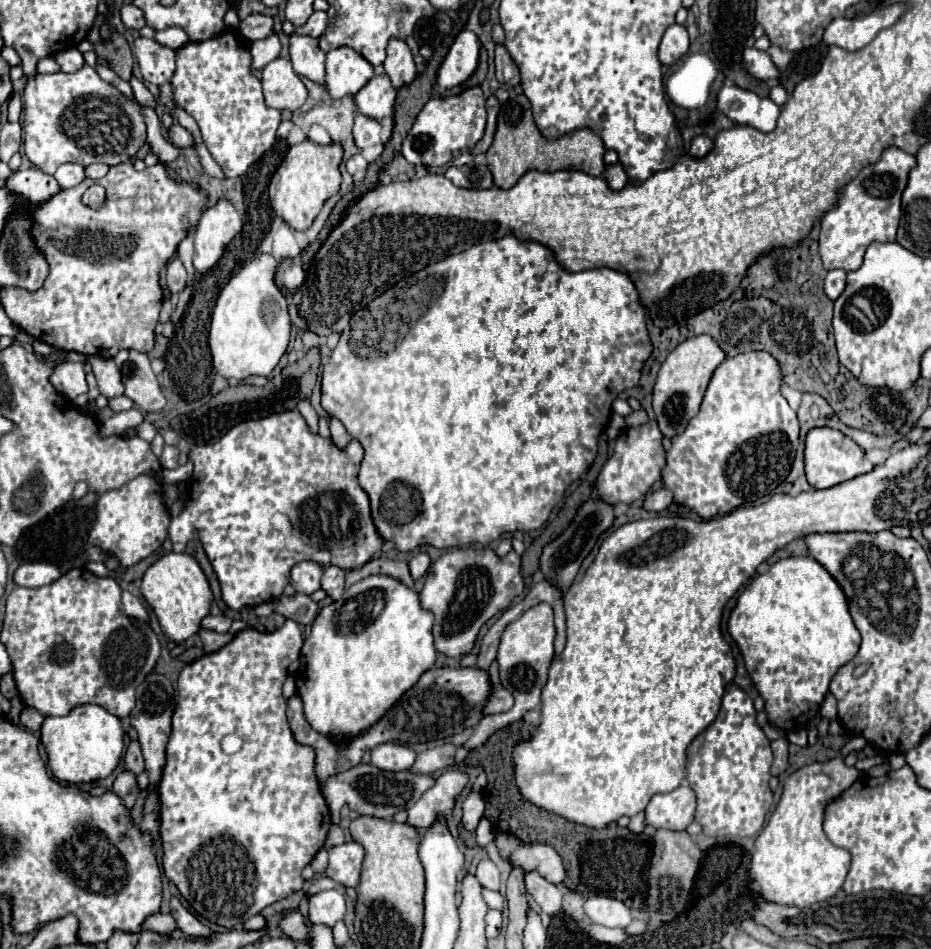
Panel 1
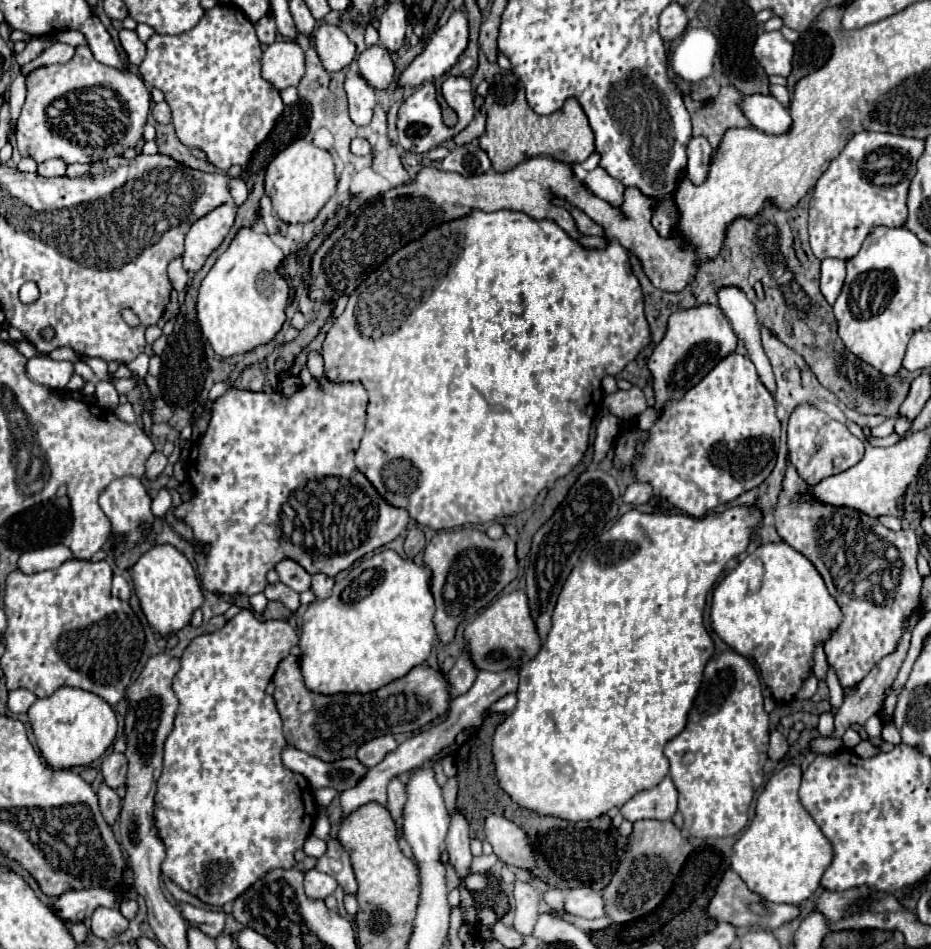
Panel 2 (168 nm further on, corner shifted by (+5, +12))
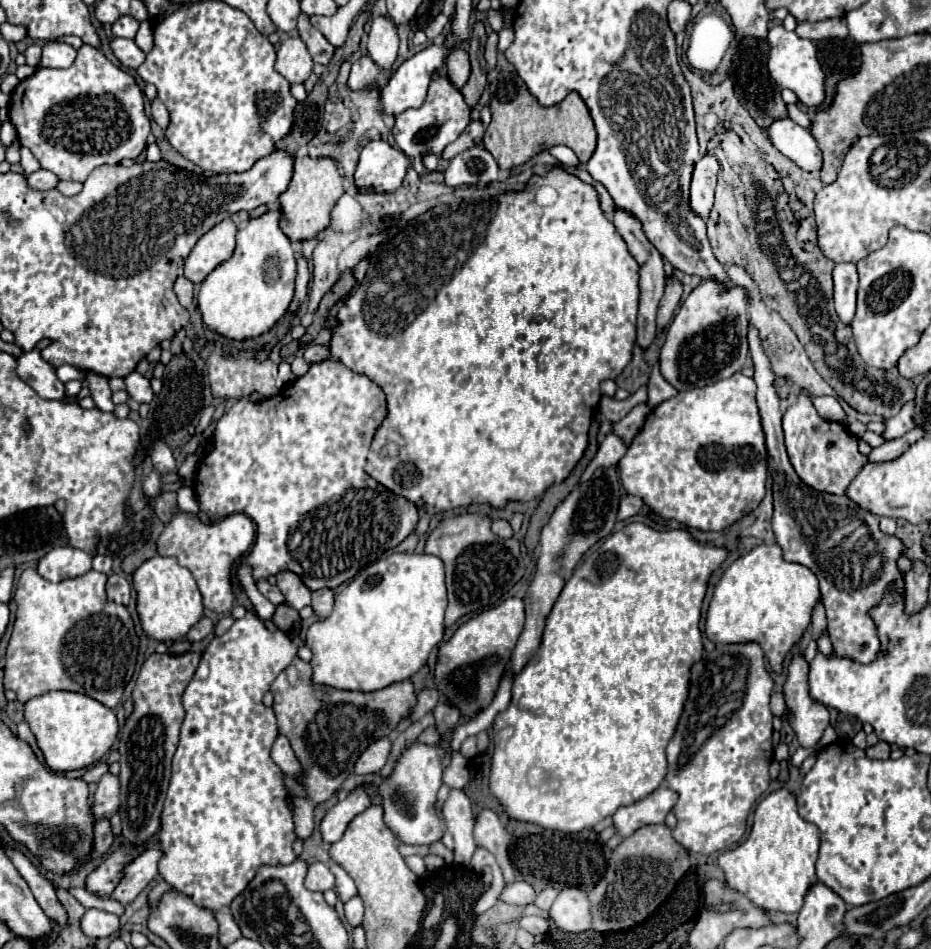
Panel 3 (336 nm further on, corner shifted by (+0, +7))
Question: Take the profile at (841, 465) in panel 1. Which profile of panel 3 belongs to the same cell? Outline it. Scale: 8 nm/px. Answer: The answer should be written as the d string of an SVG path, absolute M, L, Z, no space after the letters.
M800 395L798 401L786 409L782 417L782 429L786 451L798 477L816 491L844 495L866 461L866 455L858 451L856 437L852 437L840 423L822 419L812 409L812 401L806 395Z

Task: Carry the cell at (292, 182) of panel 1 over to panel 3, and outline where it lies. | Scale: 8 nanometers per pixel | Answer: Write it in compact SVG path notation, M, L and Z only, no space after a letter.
M296 157L294 159L294 177L288 189L280 195L278 203L282 209L280 227L290 241L306 241L314 239L320 231L330 225L330 213L336 201L342 197L342 175L338 173L334 159L312 159L312 157Z

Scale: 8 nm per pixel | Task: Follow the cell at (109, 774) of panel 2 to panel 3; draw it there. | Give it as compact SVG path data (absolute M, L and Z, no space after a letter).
M106 773L94 791L94 803L92 803L92 817L98 821L100 817L112 817L120 807L120 783L118 777L112 773Z

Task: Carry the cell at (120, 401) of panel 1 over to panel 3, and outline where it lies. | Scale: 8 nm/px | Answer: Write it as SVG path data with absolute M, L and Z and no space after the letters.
M88 373L86 377L86 383L88 383L88 389L92 393L92 399L96 403L96 407L100 411L114 411L114 403L110 399L112 391L108 387L108 379L106 377L100 377L96 373Z

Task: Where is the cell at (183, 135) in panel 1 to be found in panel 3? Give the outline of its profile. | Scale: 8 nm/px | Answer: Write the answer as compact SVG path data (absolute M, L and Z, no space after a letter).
M154 99L154 101L152 101L152 119L154 119L162 129L166 129L168 123L170 123L168 109L164 107L164 103L162 103L160 99Z

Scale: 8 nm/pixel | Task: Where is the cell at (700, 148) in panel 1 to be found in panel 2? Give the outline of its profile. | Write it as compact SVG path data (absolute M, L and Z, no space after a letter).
M703 136L691 138L687 146L687 170L689 170L689 178L693 184L701 184L705 180L711 154L713 154L713 148L707 138Z

